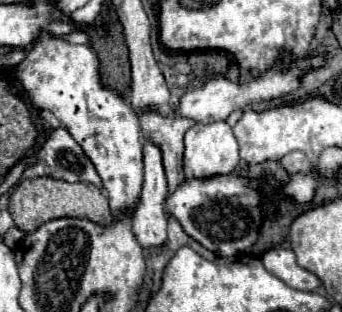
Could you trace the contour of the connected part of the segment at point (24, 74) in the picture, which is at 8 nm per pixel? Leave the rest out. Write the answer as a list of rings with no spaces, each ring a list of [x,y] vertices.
[[[45,33],[37,37],[33,49],[29,55],[17,65],[17,77],[29,95],[29,101],[37,109],[47,109],[51,111],[73,135],[73,139],[83,147],[87,157],[93,161],[101,181],[103,189],[107,191],[109,207],[115,217],[123,215],[125,211],[133,211],[137,207],[139,195],[141,195],[141,183],[143,183],[143,155],[141,155],[141,127],[139,127],[139,117],[127,101],[123,101],[113,89],[105,89],[101,85],[99,77],[99,59],[95,51],[89,45],[73,45],[63,39],[57,39],[51,33]]]

